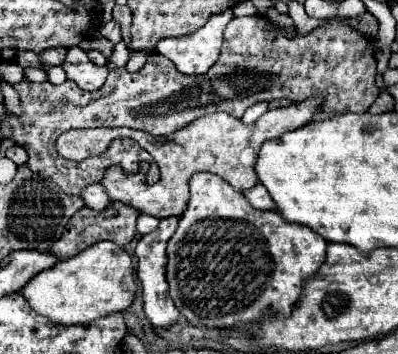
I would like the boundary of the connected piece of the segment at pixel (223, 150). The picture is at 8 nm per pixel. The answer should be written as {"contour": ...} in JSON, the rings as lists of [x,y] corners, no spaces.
{"contour":[[[306,99],[298,105],[290,105],[286,109],[272,109],[264,113],[258,123],[244,125],[240,119],[228,115],[228,113],[212,113],[206,117],[200,117],[194,121],[194,125],[186,125],[178,131],[174,131],[174,141],[138,141],[142,149],[146,149],[152,159],[156,161],[160,169],[160,181],[154,185],[144,185],[144,181],[138,175],[124,175],[118,167],[108,167],[104,171],[104,177],[100,179],[100,185],[104,185],[108,197],[112,201],[122,201],[124,205],[130,205],[138,213],[146,213],[152,217],[170,217],[170,215],[182,215],[186,203],[188,203],[188,181],[194,173],[216,173],[224,181],[228,181],[234,189],[244,191],[258,183],[258,177],[254,173],[254,165],[258,159],[258,151],[264,141],[284,135],[286,131],[294,131],[302,125],[306,125],[316,107],[320,105],[318,99]]]}

